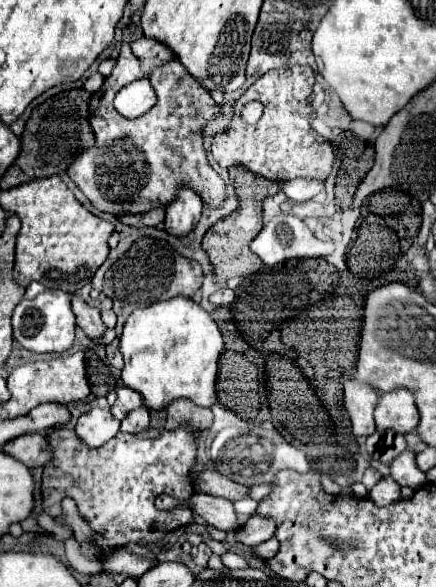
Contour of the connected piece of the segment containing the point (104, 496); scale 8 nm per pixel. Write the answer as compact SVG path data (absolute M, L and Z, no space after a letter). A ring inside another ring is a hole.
M157 427L137 435L117 433L99 449L89 449L77 439L75 431L57 429L49 435L49 445L53 449L53 461L43 471L43 511L51 517L59 517L63 513L61 501L65 497L75 499L79 515L97 537L105 539L103 551L107 553L99 553L99 559L109 557L109 551L129 543L159 543L167 531L193 523L189 509L159 511L155 499L167 493L179 501L187 501L193 493L187 475L191 475L195 467L195 433L183 427L175 431ZM153 523L157 523L157 529L151 529Z

